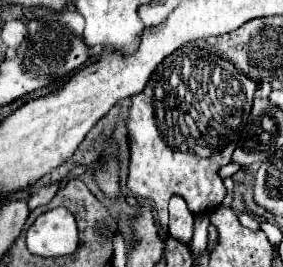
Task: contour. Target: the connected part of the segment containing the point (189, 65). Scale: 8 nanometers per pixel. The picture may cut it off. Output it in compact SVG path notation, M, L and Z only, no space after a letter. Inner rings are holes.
M192 43L182 47L178 53L172 53L158 65L154 77L150 77L146 89L132 99L128 129L130 129L130 175L128 187L138 197L150 197L160 219L160 227L168 233L168 203L174 195L180 195L188 207L194 207L194 213L210 213L220 207L226 187L218 177L218 169L232 161L232 151L240 137L246 117L250 117L254 91L258 85L226 61L208 55L210 51L198 49Z

